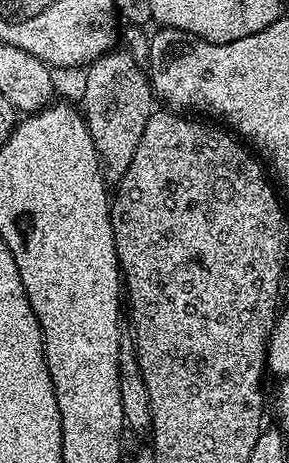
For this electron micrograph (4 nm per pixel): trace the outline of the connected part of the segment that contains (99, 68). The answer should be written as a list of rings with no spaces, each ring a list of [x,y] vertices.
[[[118,52],[105,53],[103,57],[89,62],[85,70],[87,86],[80,102],[80,112],[86,119],[102,164],[102,175],[110,183],[121,181],[124,171],[128,171],[152,112],[152,90],[147,70],[130,52]]]

